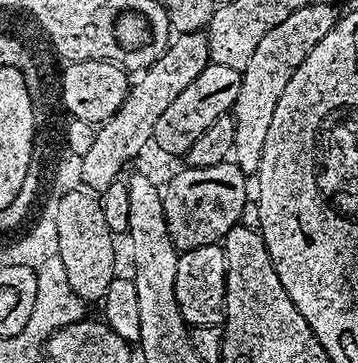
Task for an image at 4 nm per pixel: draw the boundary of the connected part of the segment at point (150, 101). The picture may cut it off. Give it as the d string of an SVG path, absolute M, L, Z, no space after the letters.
M203 30L173 34L166 49L149 67L144 68L129 82L128 92L122 105L107 121L96 127L94 145L86 154L79 156L78 179L85 188L105 191L111 183L117 182L120 169L144 146L152 143L152 130L162 117L163 111L208 67L208 38Z

